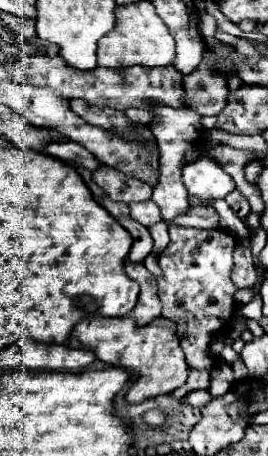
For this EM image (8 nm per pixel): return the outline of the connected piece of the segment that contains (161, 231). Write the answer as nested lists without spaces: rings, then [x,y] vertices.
[[[161,221],[161,223],[155,223],[153,227],[149,227],[149,231],[151,231],[151,235],[153,235],[153,241],[155,241],[155,245],[153,245],[153,251],[155,251],[155,253],[161,253],[161,251],[167,247],[167,243],[169,243],[167,223],[165,223],[165,221]]]

